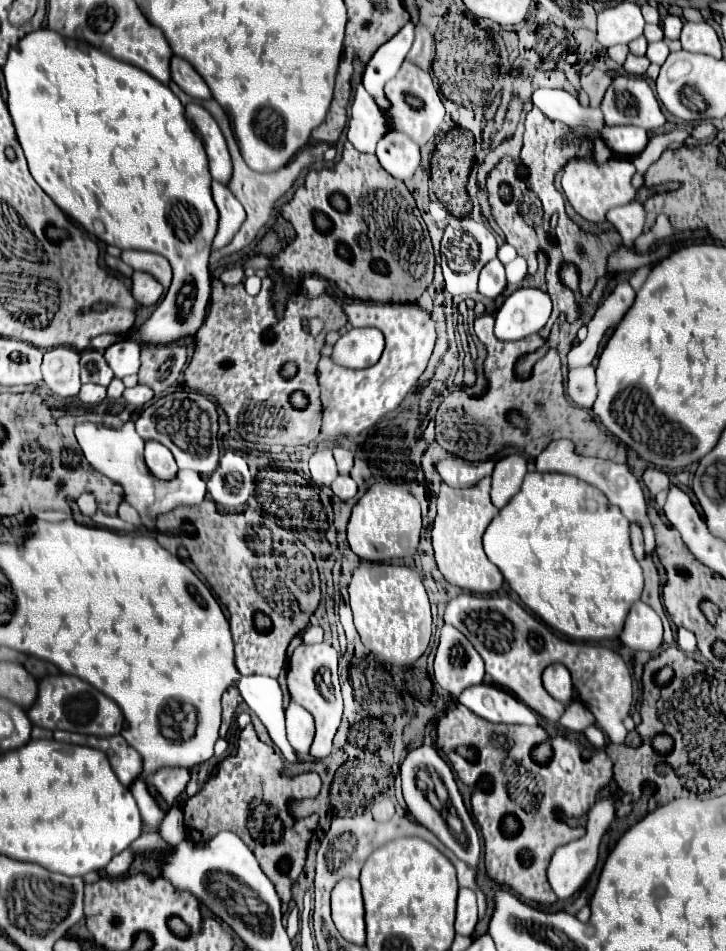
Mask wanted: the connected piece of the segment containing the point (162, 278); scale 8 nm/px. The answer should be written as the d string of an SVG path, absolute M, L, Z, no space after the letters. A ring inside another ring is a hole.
M125 250L121 254L121 260L129 264L133 270L147 272L155 276L155 280L161 282L163 288L169 288L171 284L171 266L169 260L155 252L141 252L141 250Z

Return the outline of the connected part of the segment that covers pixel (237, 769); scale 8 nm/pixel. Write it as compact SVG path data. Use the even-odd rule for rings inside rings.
M249 724L239 734L239 750L237 750L237 754L235 756L227 756L225 760L219 762L217 774L207 780L203 790L199 790L191 800L185 802L183 814L185 814L187 832L201 836L203 842L211 840L221 830L235 832L249 846L249 850L257 856L261 870L273 882L281 902L287 904L291 900L291 886L297 882L299 874L303 872L305 856L307 856L307 844L309 844L309 840L313 836L313 830L317 828L317 816L309 816L309 818L291 816L289 802L303 800L303 798L315 798L319 794L319 790L321 790L321 778L315 772L303 772L303 774L297 774L297 776L285 776L283 770L285 770L283 758L271 746L263 744L257 738L253 726ZM281 862L289 862L289 870L287 872L283 872L279 868Z

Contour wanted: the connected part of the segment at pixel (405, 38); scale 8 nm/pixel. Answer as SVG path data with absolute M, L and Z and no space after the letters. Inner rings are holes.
M409 22L407 26L401 28L399 34L395 34L391 38L391 42L383 44L377 50L365 66L363 86L373 96L375 104L379 104L379 110L383 114L387 114L391 108L391 102L385 98L383 86L387 80L391 80L395 76L395 72L399 70L399 64L403 62L403 58L407 56L409 48L411 48L411 44L413 44L413 24Z

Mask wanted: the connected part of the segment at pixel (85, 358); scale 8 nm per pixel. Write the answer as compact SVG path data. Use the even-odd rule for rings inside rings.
M83 350L81 352L81 382L93 382L107 386L113 380L111 368L105 364L105 358L97 350Z

